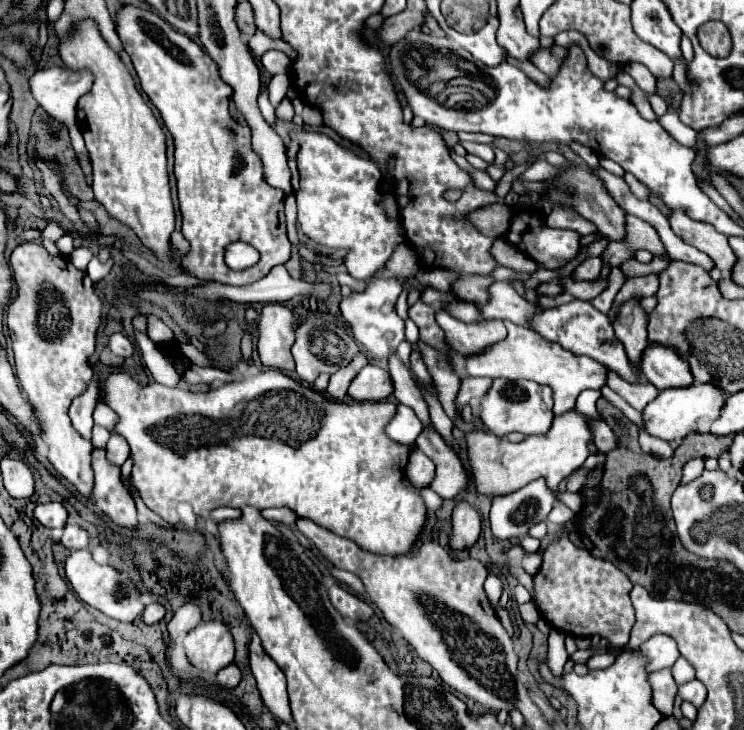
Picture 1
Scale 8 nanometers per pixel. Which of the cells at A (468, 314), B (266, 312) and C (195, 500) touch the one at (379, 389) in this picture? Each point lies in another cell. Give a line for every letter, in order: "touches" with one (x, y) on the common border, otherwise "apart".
A: apart
B: apart
C: touches (366, 400)

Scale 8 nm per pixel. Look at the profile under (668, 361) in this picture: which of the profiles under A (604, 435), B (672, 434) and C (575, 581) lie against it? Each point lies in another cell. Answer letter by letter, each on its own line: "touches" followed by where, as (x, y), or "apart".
A: apart
B: touches (677, 387)
C: apart

